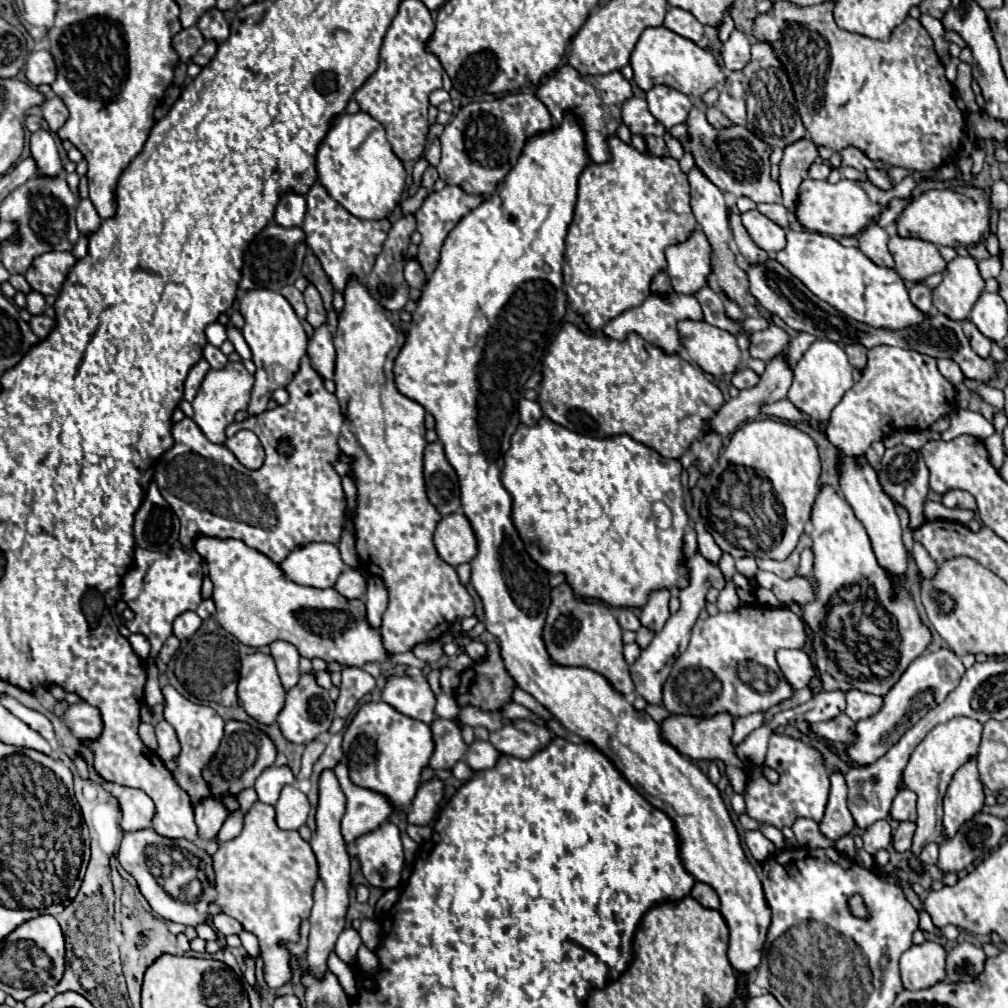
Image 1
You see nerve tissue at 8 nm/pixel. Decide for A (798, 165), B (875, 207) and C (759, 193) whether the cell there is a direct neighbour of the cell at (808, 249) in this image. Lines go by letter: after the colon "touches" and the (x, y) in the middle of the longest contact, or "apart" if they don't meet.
A: apart
B: touches (822, 233)
C: apart

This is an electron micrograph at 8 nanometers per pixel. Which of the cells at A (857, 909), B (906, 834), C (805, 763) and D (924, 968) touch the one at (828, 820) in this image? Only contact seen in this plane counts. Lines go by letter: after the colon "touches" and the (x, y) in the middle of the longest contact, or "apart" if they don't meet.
A: apart
B: apart
C: touches (827, 797)
D: apart

